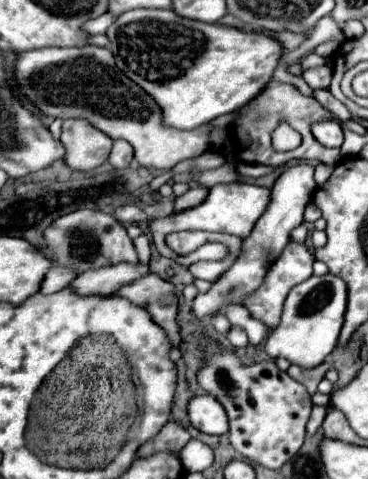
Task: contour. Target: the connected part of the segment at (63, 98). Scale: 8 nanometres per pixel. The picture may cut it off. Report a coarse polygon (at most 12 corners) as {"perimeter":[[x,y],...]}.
{"perimeter":[[46,47],[16,63],[44,115],[126,139],[142,167],[210,147],[180,131],[106,47]]}

